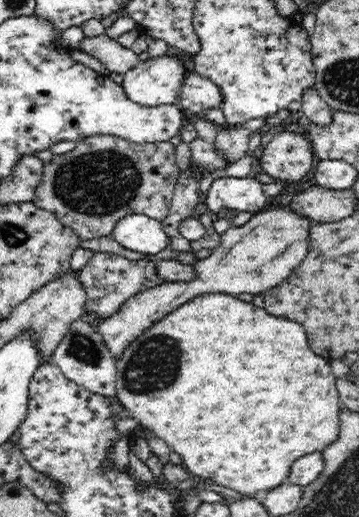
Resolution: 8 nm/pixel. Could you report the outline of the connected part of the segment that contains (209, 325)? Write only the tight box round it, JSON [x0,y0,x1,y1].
[115,293,340,496]

